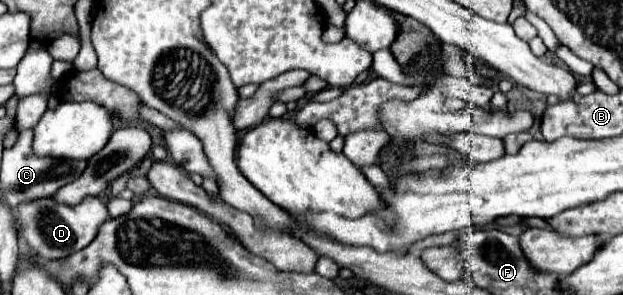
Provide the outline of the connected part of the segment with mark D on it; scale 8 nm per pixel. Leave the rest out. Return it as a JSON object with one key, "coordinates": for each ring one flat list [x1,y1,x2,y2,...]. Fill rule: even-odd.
{"coordinates":[[52,197,34,199,28,203,20,203,16,209,18,227,24,243,36,251,36,255,44,261,64,259,72,253,84,249,98,233,98,227,108,219,106,203,100,197,86,197,82,203,70,207,64,203,56,203]]}

